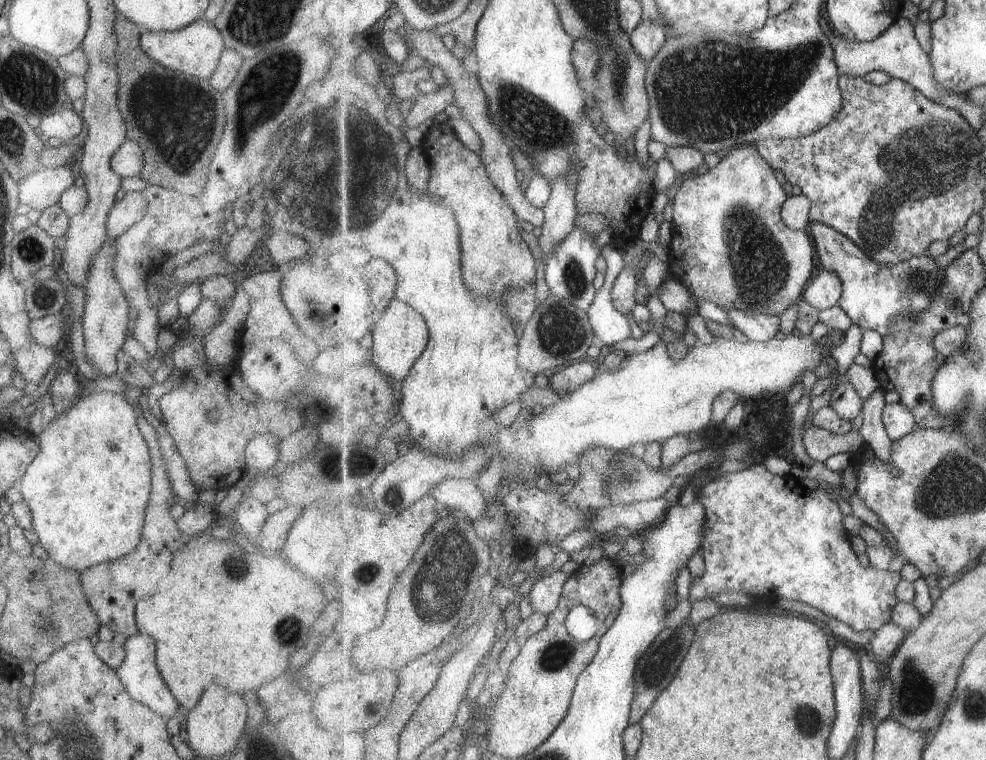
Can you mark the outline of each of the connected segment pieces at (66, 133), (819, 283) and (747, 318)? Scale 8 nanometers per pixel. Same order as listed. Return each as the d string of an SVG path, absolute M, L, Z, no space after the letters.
M67 104L58 112L44 116L39 128L44 139L57 138L68 144L82 132L84 122L81 116L78 116L73 108Z
M824 268L816 274L812 283L808 284L805 300L824 311L837 306L843 299L844 292L844 282L838 272L830 272L828 268Z
M728 308L727 313L732 324L745 333L750 340L770 341L780 334L782 325L780 315L758 314L756 316L740 308Z

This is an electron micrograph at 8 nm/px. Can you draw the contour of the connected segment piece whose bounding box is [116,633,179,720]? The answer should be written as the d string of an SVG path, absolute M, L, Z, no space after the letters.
M139 633L136 636L128 637L126 643L123 644L123 648L125 650L125 660L116 672L124 689L133 700L148 706L158 716L170 720L172 716L175 716L179 705L172 692L166 687L156 667L156 642L154 638Z

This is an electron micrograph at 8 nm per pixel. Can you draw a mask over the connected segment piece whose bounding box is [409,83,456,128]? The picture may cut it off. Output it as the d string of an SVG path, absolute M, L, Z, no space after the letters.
M449 83L447 86L440 87L439 91L428 95L422 95L409 114L409 127L416 128L424 124L429 118L438 116L440 112L448 110L448 106L456 103L456 86Z

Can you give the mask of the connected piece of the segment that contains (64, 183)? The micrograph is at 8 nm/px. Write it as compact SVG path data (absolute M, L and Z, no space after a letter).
M58 166L30 172L22 182L18 182L19 201L30 207L44 211L59 203L62 194L75 186L75 168Z

